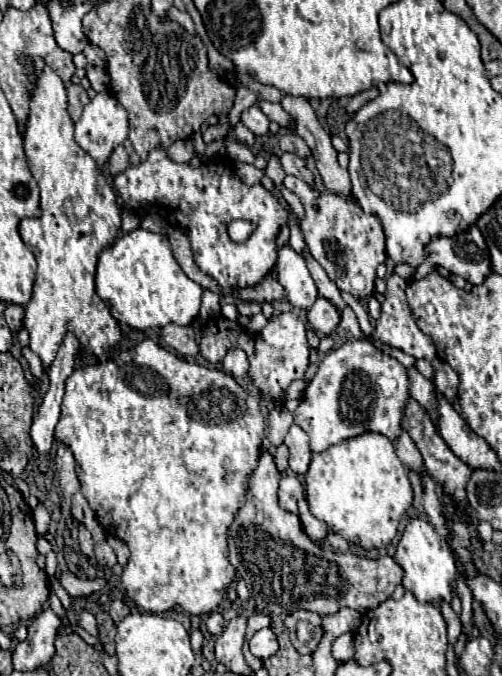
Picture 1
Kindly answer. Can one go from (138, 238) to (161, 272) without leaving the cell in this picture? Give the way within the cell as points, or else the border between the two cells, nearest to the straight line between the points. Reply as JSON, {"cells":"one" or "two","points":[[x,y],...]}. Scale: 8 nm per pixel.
{"cells":"one","points":[[163,259]]}

